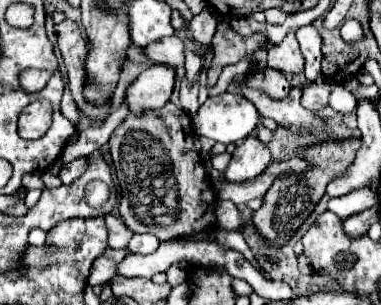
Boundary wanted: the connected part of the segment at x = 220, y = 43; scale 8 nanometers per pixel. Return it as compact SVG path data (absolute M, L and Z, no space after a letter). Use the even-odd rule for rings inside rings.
M217 17L219 27L217 35L213 41L213 61L207 69L207 87L213 87L223 71L225 65L239 63L239 59L251 55L257 47L259 41L253 37L241 37L229 27L229 17Z

